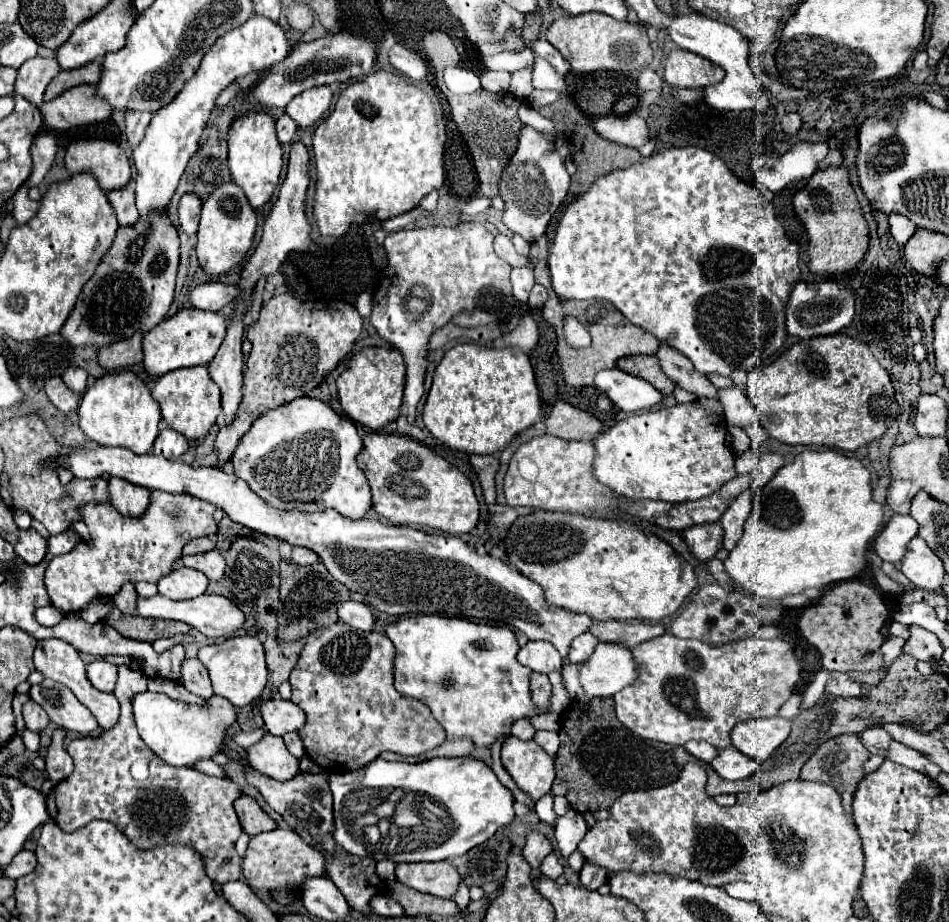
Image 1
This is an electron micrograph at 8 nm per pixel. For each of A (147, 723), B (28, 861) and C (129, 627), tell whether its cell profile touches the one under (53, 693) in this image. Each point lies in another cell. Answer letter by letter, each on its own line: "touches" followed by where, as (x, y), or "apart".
A: apart
B: apart
C: apart

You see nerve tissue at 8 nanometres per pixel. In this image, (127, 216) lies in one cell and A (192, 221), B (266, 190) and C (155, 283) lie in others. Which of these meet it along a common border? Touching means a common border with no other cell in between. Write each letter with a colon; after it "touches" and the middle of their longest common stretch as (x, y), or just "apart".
A: apart
B: apart
C: touches (131, 224)

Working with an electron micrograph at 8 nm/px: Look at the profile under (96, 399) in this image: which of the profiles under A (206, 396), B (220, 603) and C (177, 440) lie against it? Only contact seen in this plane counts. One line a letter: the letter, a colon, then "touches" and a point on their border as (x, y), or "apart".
A: touches (157, 403)
B: apart
C: touches (155, 438)

